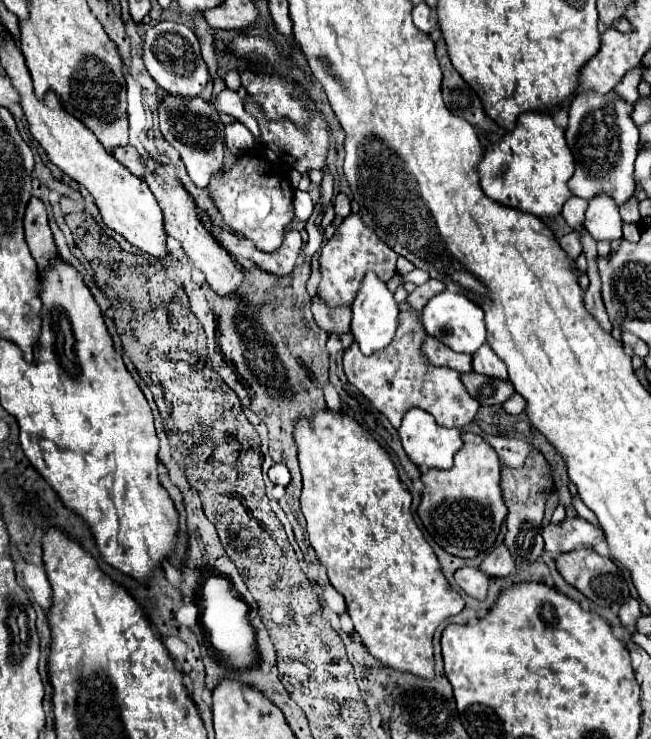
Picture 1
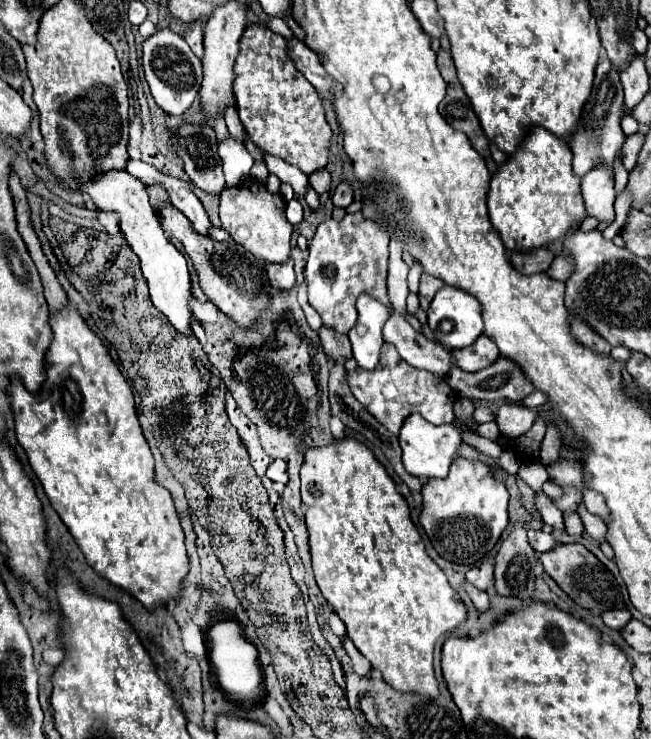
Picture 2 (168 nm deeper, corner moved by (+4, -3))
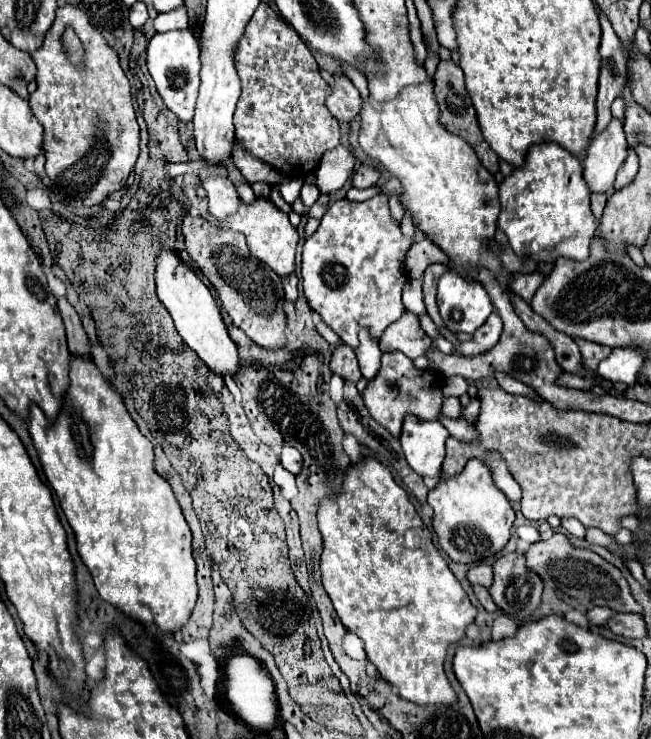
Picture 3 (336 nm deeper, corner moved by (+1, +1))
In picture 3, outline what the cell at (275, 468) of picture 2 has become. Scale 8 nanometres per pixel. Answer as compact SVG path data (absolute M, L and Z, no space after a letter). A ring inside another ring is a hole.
M284 447L282 453L280 453L280 465L284 469L288 469L290 473L298 475L300 467L302 467L302 457L300 457L300 453L294 447Z

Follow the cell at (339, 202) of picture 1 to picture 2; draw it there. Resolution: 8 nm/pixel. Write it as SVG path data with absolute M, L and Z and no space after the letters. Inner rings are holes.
M341 181L339 187L333 191L333 203L335 207L347 207L351 201L353 201L353 189L347 181Z

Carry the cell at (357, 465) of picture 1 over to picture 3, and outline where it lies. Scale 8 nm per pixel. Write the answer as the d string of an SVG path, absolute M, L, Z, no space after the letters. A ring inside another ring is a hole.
M362 457L344 471L342 489L320 501L316 517L324 539L320 557L322 583L344 627L364 641L368 659L388 683L398 685L404 699L418 705L454 703L456 693L444 675L444 657L448 645L464 637L466 625L476 617L476 607L432 545L432 534L422 523L406 491L378 459Z

